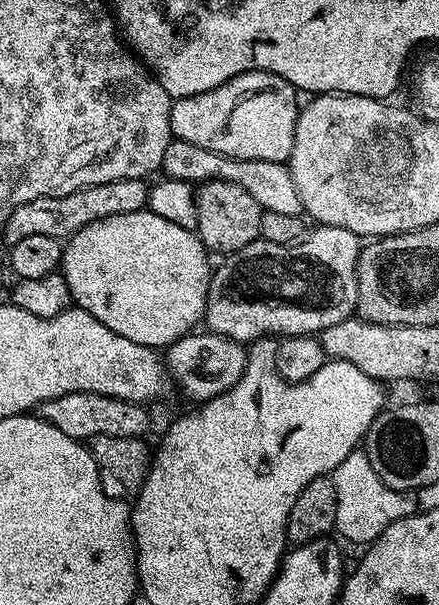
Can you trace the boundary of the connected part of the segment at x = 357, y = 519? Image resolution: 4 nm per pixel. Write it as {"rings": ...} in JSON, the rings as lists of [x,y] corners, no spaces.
{"rings":[[[366,451],[351,452],[349,458],[345,458],[345,462],[335,468],[333,479],[337,490],[335,532],[360,546],[372,544],[381,533],[389,530],[389,526],[393,526],[393,522],[416,511],[414,495],[393,490],[385,486],[381,478],[377,478],[377,470],[373,470]]]}

